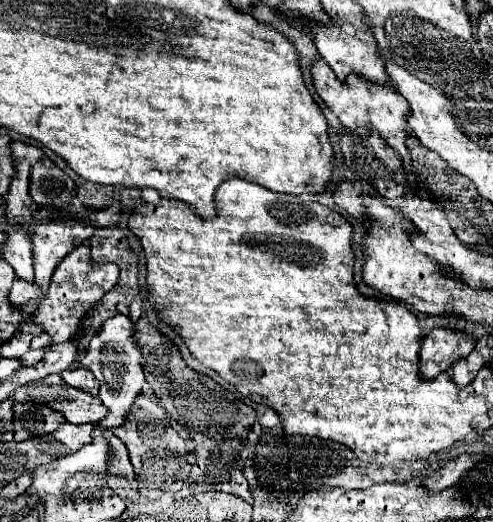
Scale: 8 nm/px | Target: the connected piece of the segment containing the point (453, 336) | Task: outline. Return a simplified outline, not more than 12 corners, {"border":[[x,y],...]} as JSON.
{"border":[[433,328],[419,350],[419,372],[433,380],[475,342],[457,330]]}

